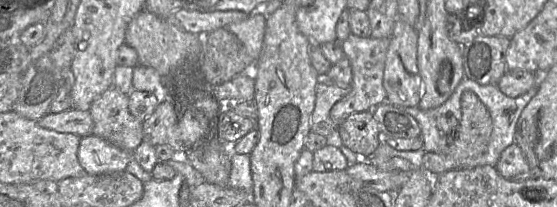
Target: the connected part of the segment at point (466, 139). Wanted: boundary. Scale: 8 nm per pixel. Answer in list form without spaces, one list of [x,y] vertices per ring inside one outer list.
[[[470,91],[461,96],[461,119],[454,131],[446,137],[446,145],[438,151],[425,152],[423,166],[430,175],[439,175],[452,167],[462,167],[482,156],[492,133],[492,119],[486,107]]]

